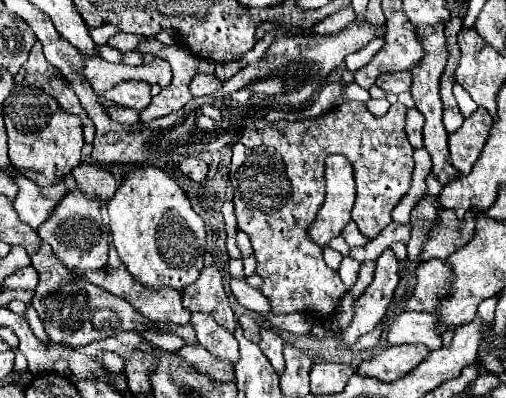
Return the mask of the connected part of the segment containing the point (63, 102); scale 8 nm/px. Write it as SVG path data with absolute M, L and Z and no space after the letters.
M38 41L32 47L32 53L30 53L26 65L22 65L22 69L16 73L16 83L36 85L36 87L44 89L46 93L50 93L58 101L58 105L66 113L78 115L84 125L84 139L86 139L86 143L92 143L94 125L92 125L90 117L86 115L84 107L80 105L72 85L68 85L68 81L64 81L64 77L60 77L60 71L56 71L56 67L46 61L46 57L42 53L42 45Z

